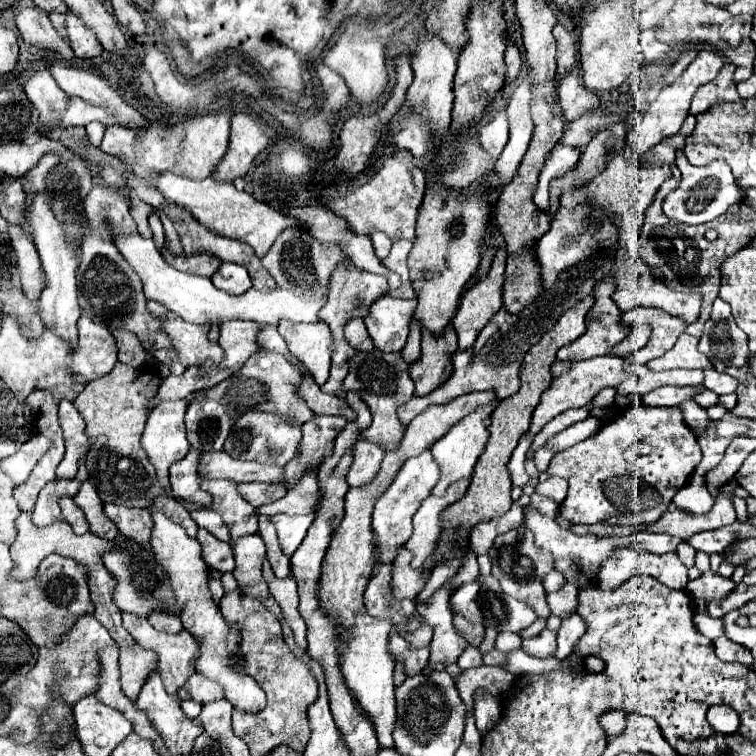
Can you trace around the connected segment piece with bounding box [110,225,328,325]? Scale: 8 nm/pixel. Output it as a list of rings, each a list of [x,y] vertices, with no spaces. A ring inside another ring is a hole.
[[[110,225],[110,229],[114,231],[114,245],[118,247],[120,255],[138,273],[144,285],[144,295],[148,299],[158,299],[160,303],[164,303],[170,311],[174,311],[188,323],[210,325],[210,323],[224,323],[230,319],[242,319],[242,321],[250,319],[256,323],[270,323],[270,325],[276,325],[280,319],[288,319],[292,323],[318,323],[320,321],[318,311],[328,301],[326,295],[318,299],[306,299],[282,287],[274,287],[270,291],[258,291],[250,287],[242,295],[230,295],[226,291],[216,289],[208,277],[184,273],[184,271],[170,267],[162,259],[162,255],[156,251],[152,239],[144,239],[138,233],[116,233],[114,225]]]

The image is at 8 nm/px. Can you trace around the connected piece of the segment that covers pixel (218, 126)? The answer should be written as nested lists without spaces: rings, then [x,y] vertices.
[[[210,113],[194,119],[186,119],[172,127],[148,127],[146,131],[126,131],[120,125],[106,127],[100,149],[110,155],[126,155],[136,175],[146,171],[174,171],[190,179],[206,179],[214,167],[222,161],[230,143],[230,113]]]

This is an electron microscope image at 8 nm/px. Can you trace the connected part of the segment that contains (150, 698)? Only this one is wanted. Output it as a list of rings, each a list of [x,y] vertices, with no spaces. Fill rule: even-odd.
[[[158,669],[150,673],[136,703],[150,715],[150,721],[154,723],[154,727],[158,727],[160,735],[166,739],[166,745],[170,747],[170,751],[174,751],[174,755],[192,751],[192,743],[198,735],[202,735],[204,727],[184,715],[180,697],[166,691]]]

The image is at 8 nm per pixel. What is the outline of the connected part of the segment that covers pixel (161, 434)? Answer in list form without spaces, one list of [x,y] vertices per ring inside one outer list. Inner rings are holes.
[[[178,399],[178,401],[162,401],[158,403],[152,413],[148,415],[148,423],[146,423],[146,429],[142,433],[142,447],[148,455],[148,459],[152,461],[154,469],[156,469],[156,475],[162,483],[162,487],[170,487],[168,483],[168,467],[182,459],[188,449],[190,449],[190,443],[186,441],[186,431],[184,431],[184,413],[186,413],[186,407],[188,407],[190,399]]]

